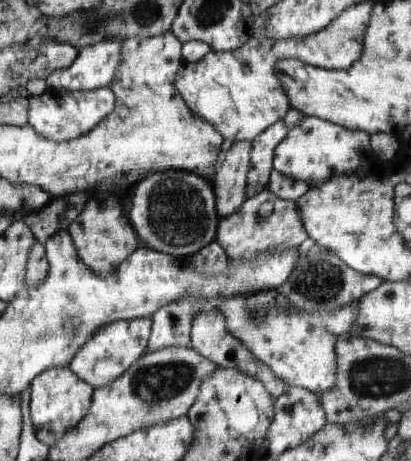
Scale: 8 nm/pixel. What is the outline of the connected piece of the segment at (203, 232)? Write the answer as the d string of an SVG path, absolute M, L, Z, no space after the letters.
M165 169L149 172L147 176L131 186L130 208L127 215L142 245L148 249L180 257L197 253L201 247L211 244L216 237L220 217L216 213L216 198L211 183L205 178L185 170Z

